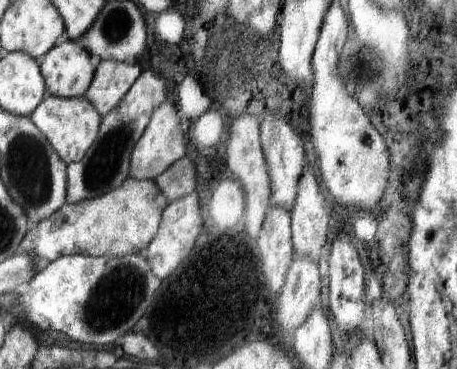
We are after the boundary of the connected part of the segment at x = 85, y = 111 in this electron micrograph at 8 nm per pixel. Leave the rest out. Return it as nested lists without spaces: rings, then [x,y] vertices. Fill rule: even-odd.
[[[50,95],[29,117],[49,139],[58,156],[69,165],[81,162],[88,154],[90,146],[96,140],[102,116],[86,96],[67,99]]]

